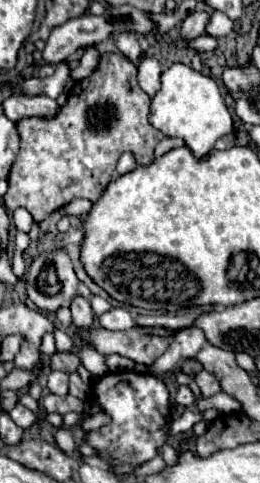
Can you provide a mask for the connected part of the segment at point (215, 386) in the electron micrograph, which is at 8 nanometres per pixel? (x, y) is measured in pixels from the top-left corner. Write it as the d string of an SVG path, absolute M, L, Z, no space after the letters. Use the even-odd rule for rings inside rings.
M201 371L201 373L197 373L197 375L195 375L195 383L199 385L203 397L211 397L211 395L215 395L215 393L221 391L219 381L217 381L209 371Z

